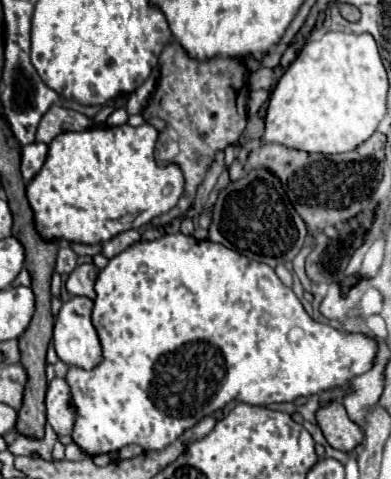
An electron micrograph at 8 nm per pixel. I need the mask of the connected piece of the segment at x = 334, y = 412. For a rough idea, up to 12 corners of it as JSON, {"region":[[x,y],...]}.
{"region":[[343,403],[319,407],[317,425],[327,443],[351,451],[361,441]]}

